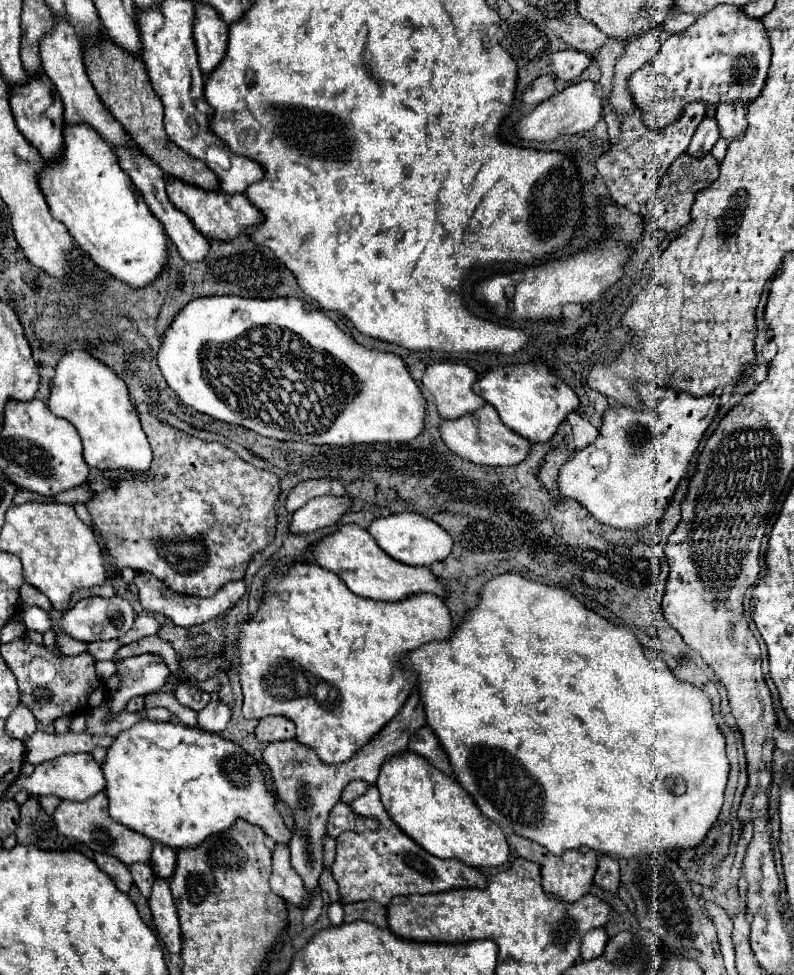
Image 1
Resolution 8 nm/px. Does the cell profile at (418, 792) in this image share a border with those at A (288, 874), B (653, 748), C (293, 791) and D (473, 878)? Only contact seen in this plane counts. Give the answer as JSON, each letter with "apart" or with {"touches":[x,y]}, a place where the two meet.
{"A":"apart","B":{"touches":[477,804]},"C":{"touches":[384,761]},"D":{"touches":[414,839]}}

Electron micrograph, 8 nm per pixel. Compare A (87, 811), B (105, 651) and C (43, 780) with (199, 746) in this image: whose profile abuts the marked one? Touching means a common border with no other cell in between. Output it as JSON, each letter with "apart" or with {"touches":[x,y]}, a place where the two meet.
{"A":{"touches":[122,823]},"B":"apart","C":{"touches":[102,776]}}

